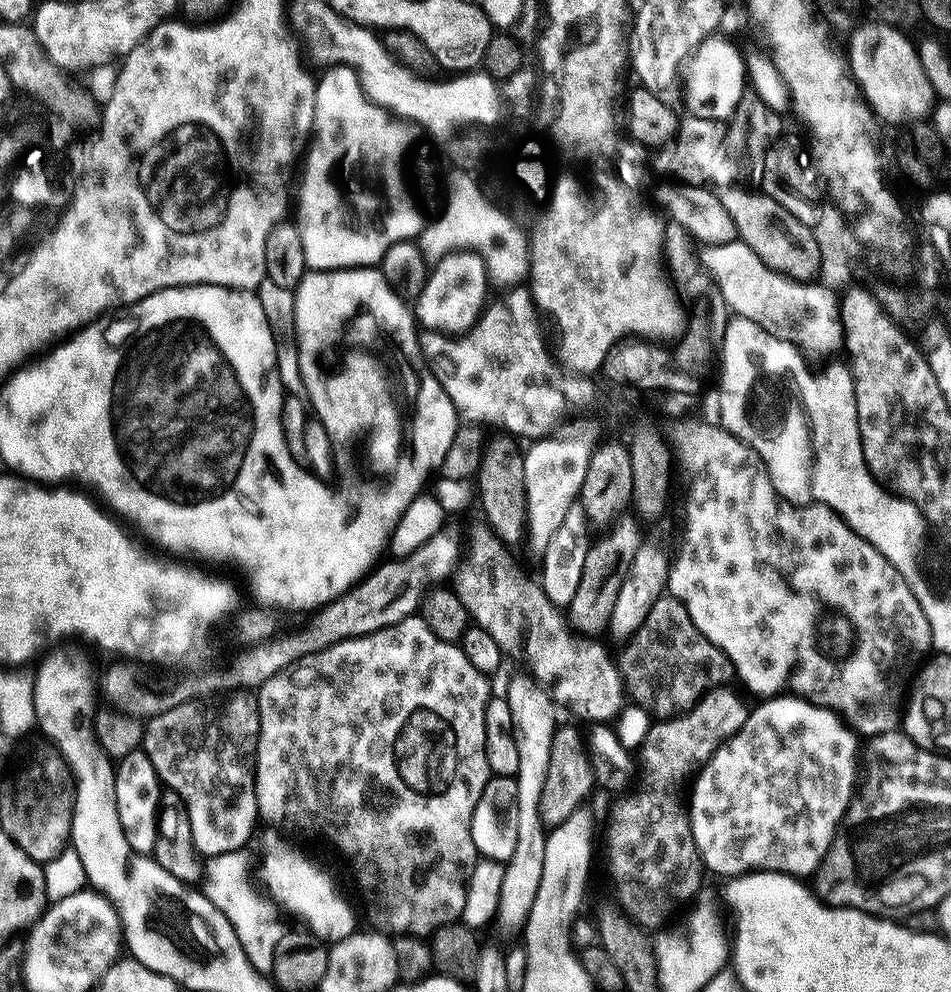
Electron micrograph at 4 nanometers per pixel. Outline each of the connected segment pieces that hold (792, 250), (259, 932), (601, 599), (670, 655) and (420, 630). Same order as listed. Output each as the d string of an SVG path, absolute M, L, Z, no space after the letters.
M721 187L718 199L726 214L730 214L736 223L738 239L750 246L750 250L754 250L754 254L758 254L758 258L762 258L762 262L774 271L791 280L815 281L821 275L821 270L818 242L815 241L813 229L803 225L790 211L784 210L762 191L747 192L744 188L732 187Z
M247 851L227 852L207 857L202 868L202 891L226 918L230 918L230 926L234 926L234 934L238 934L238 942L242 942L242 950L258 971L268 974L272 971L274 950L284 937L286 925L280 921L281 909L271 895L256 889L252 881L252 872L248 869Z
M621 518L615 521L615 524L604 534L602 540L596 544L593 543L586 554L586 563L582 565L582 582L578 582L578 594L574 594L572 603L566 609L567 619L570 621L573 629L581 628L583 635L588 638L595 637L598 633L604 632L606 628L606 617L612 610L614 598L618 598L618 590L622 590L622 582L626 578L626 574L630 570L630 562L634 562L634 554L638 554L642 537L640 537L641 525L635 519Z
M671 594L662 595L656 599L654 606L650 606L650 614L646 614L646 622L642 622L642 626L638 626L638 630L632 635L632 639L627 641L627 643L623 645L623 648L624 653L622 653L621 656L618 656L618 667L620 670L620 676L624 681L627 695L630 697L631 703L647 708L649 713L656 718L671 717L673 715L672 708L680 708L676 710L693 708L704 695L712 691L714 688L727 685L729 683L728 679L733 679L734 676L734 669L727 654L718 646L714 646L704 637L702 630L698 630L698 626L694 626L690 614L686 610L686 606L682 606L682 602L678 602L673 596L671 596Z
M417 614L406 617L405 620L398 622L394 626L386 626L377 632L371 632L369 636L343 640L326 650L310 654L306 658L286 666L278 674L274 674L267 682L261 684L258 689L256 701L260 711L260 737L256 743L256 810L259 819L263 823L265 820L266 823L273 824L276 828L289 828L292 832L305 832L308 836L325 836L352 863L352 872L356 875L356 884L360 887L360 892L364 895L365 902L368 903L368 916L372 919L371 927L373 929L385 934L391 934L393 937L415 936L424 938L435 932L437 928L442 927L443 924L455 924L461 919L463 907L466 906L468 879L471 877L473 870L475 870L478 861L478 853L472 837L474 806L478 806L478 798L482 798L482 790L486 790L490 779L488 763L486 762L486 722L484 721L486 706L490 699L488 680L489 677L483 672L479 672L474 666L474 662L470 662L470 658L466 658L466 654L460 649L459 643L443 640L438 634L431 632L426 626L424 619Z

